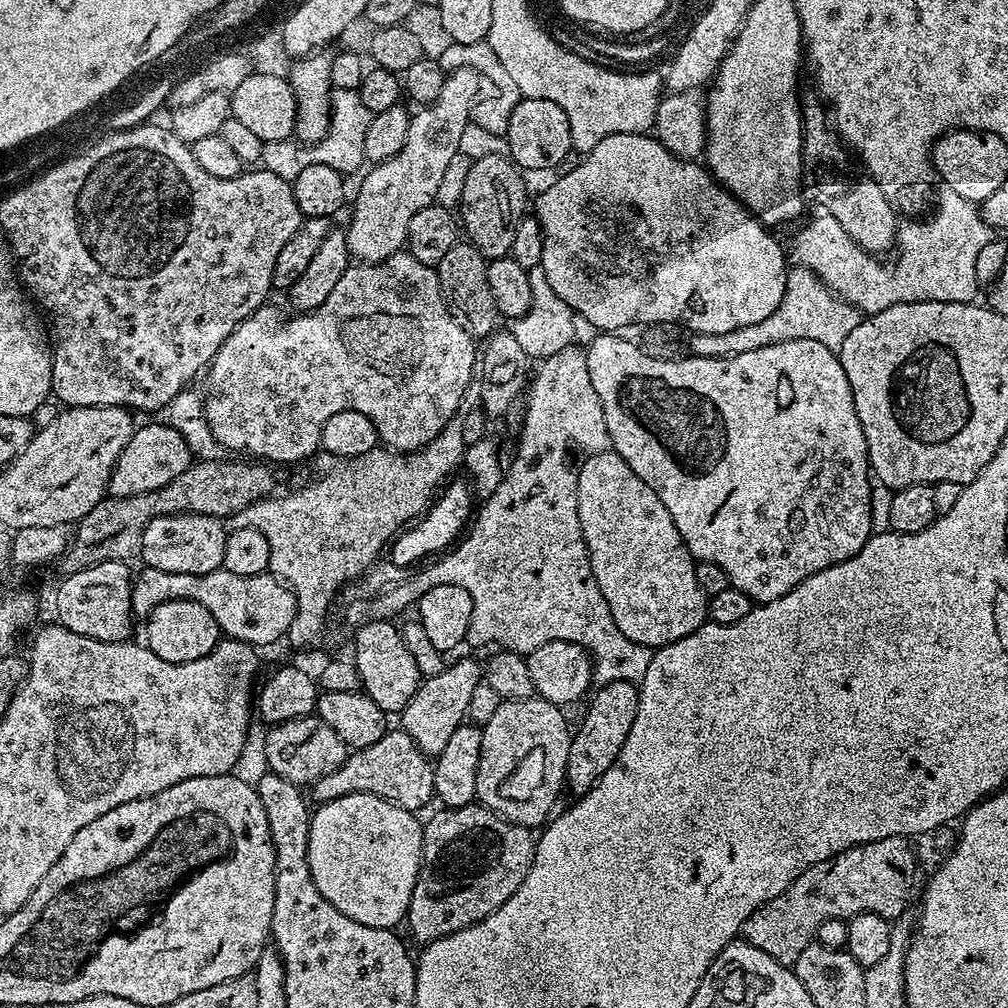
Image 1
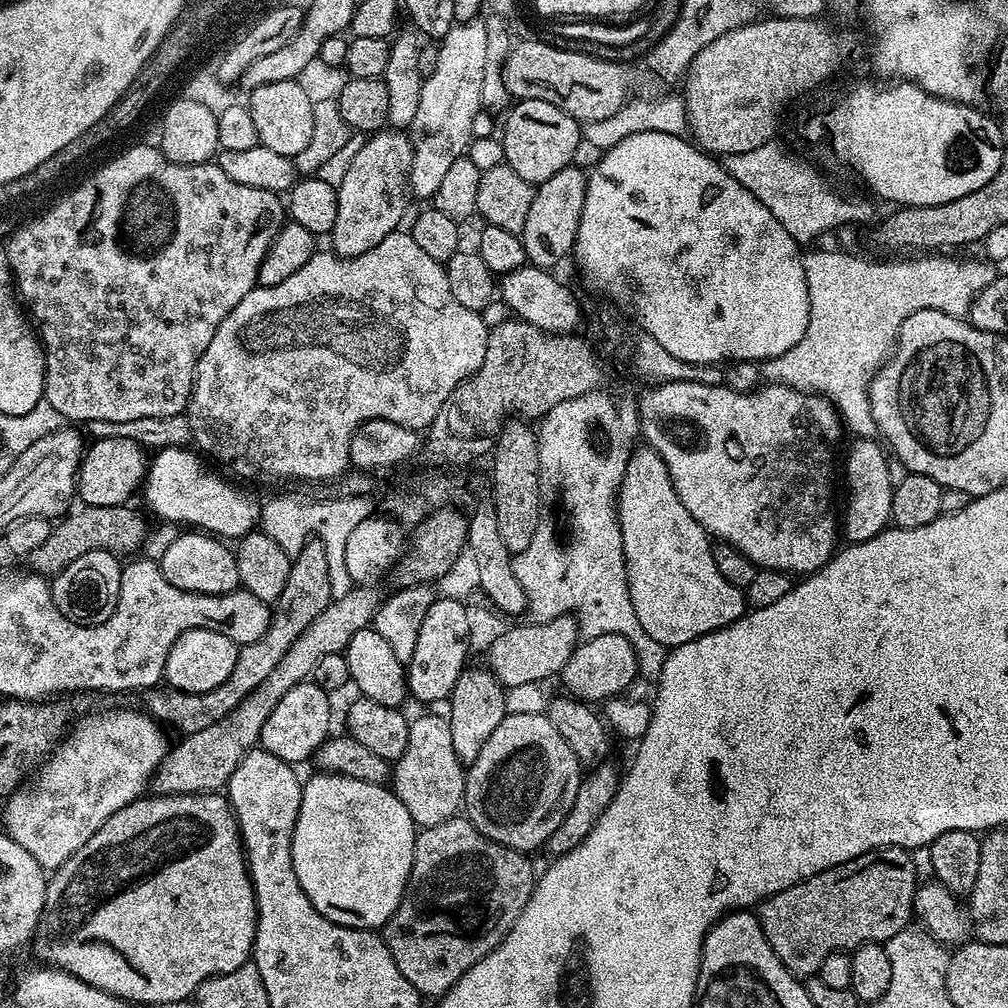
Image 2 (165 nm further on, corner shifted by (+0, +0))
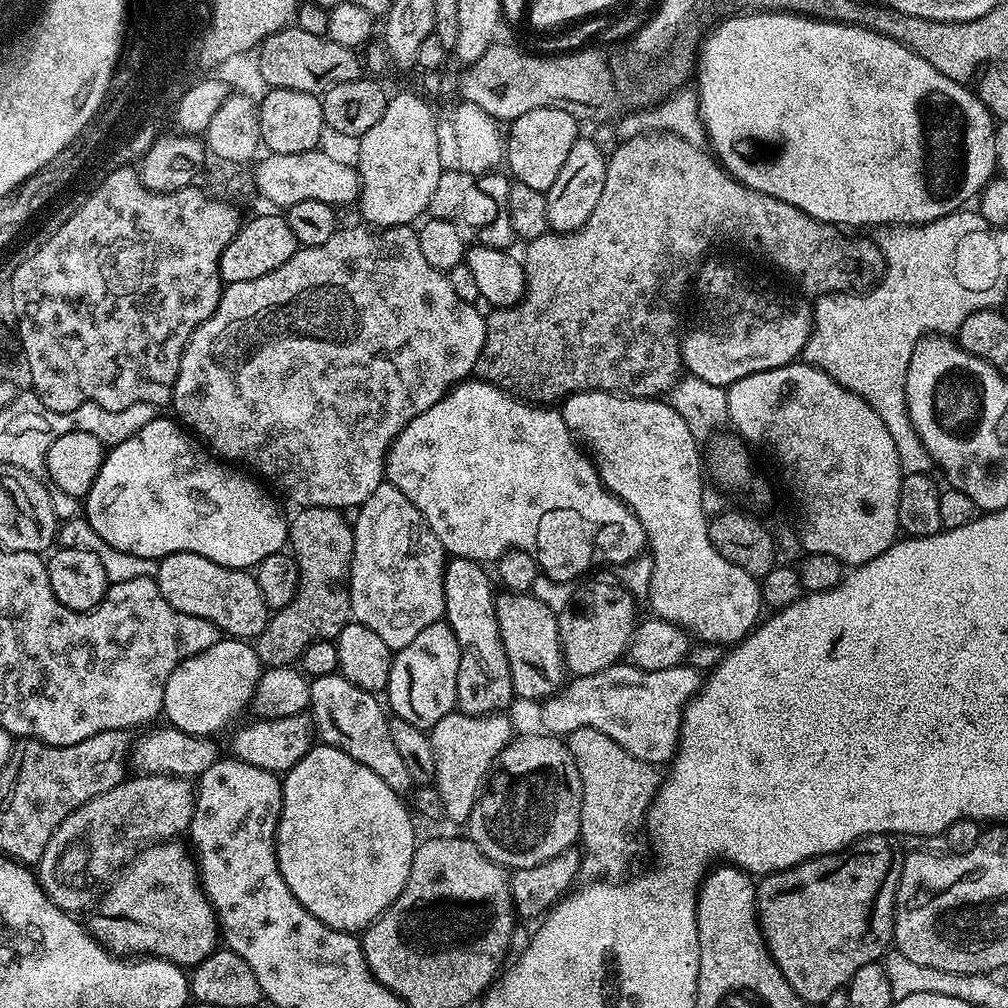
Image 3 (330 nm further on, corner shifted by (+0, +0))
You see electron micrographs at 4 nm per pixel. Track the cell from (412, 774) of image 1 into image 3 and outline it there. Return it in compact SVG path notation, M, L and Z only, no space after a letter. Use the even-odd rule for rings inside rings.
M454 710L446 714L446 718L438 718L438 722L428 732L436 767L434 787L442 798L444 816L456 824L463 825L468 821L497 756L514 739L512 724L506 717L504 714L471 716Z

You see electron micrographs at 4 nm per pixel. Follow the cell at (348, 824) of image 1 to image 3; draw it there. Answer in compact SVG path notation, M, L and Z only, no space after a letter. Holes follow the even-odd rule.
M323 742L317 743L289 772L283 773L282 783L284 797L282 798L280 822L276 826L276 857L286 886L290 886L294 898L298 898L298 902L302 902L302 906L306 906L306 910L310 910L314 918L326 922L331 928L340 929L341 932L359 933L368 925L373 924L396 901L398 894L402 894L406 886L406 878L410 878L410 866L416 853L418 835L416 836L416 828L412 825L413 813L409 805L407 803L404 805L400 801L403 800L401 793L390 790L390 786L386 786L386 782L382 782L382 778L378 778L374 770L366 770L366 766L362 766L362 762L354 762L350 754Z

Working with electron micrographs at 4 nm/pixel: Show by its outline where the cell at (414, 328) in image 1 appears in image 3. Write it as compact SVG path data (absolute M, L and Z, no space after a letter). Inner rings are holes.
M399 224L393 228L381 228L379 230L371 226L359 227L360 228L341 227L327 240L327 242L322 242L322 246L310 246L309 248L301 246L297 248L294 258L290 258L290 262L282 262L282 266L278 266L278 270L270 270L270 274L262 274L262 278L254 278L254 282L234 282L233 284L227 285L220 294L220 301L212 317L206 322L202 322L202 326L198 326L194 330L194 334L190 338L186 350L182 354L178 378L174 382L174 390L172 391L170 408L176 411L176 413L174 413L175 419L179 421L185 429L195 433L195 435L199 437L217 457L223 458L228 462L235 462L237 465L243 466L253 473L261 472L261 474L256 474L263 477L269 485L277 484L277 486L296 503L296 506L300 508L359 509L360 505L366 502L366 498L370 498L370 494L374 494L374 490L378 490L378 486L385 483L384 459L387 458L388 448L394 442L396 435L403 430L411 420L418 418L418 414L430 410L430 406L434 406L434 402L438 402L442 399L445 394L456 387L461 380L467 380L473 375L476 363L478 362L478 354L482 354L482 342L486 342L486 319L484 319L481 314L477 313L474 304L462 302L462 298L458 298L458 294L454 294L454 286L450 286L450 282L445 273L434 270L434 266L430 266L430 262L426 262L426 257L422 254L422 250L418 250L418 231L415 227L407 224Z

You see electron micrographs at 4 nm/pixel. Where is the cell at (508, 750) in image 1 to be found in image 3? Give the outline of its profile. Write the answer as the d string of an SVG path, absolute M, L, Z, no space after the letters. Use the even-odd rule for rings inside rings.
M539 734L540 736L520 736L517 735L507 747L503 748L496 763L486 781L486 787L481 791L480 796L476 799L474 810L470 814L470 818L466 822L467 839L473 840L478 846L478 850L482 850L482 854L486 854L486 858L490 858L495 864L503 866L508 870L525 868L526 866L538 866L538 862L546 862L550 858L554 858L558 854L562 854L570 847L573 847L580 838L580 811L582 810L582 782L578 778L578 766L574 766L574 758L570 754L567 743L563 739L557 738L551 734Z

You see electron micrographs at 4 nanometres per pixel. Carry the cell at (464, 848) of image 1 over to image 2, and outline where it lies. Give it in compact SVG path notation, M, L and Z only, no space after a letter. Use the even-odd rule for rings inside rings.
M460 814L438 826L417 831L414 862L404 888L404 897L398 902L398 910L394 910L394 914L384 923L382 935L398 970L402 970L406 982L410 982L410 986L414 986L421 996L444 996L458 982L458 978L470 970L470 966L486 958L486 954L503 942L518 914L522 914L522 906L526 906L538 879L537 873L532 873L532 864L528 860L531 859L525 853L483 836Z

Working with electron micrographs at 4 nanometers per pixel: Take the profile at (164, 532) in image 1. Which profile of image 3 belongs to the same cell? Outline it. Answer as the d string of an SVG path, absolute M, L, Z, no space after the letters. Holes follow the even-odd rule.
M189 552L170 554L159 561L157 568L160 569L154 572L154 579L162 590L162 598L166 598L174 610L182 610L182 614L206 618L206 622L218 626L225 637L255 638L268 624L270 609L251 571L218 566L218 562L210 562L210 558L202 558L202 554Z

